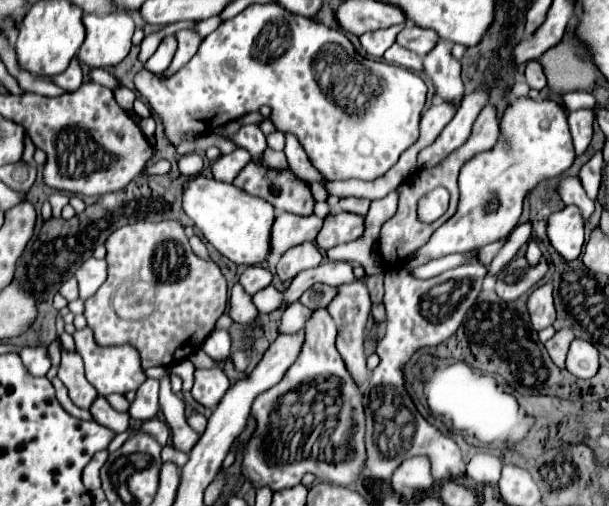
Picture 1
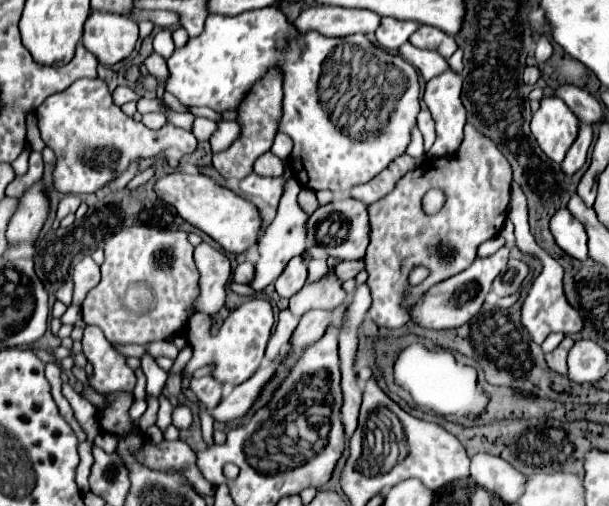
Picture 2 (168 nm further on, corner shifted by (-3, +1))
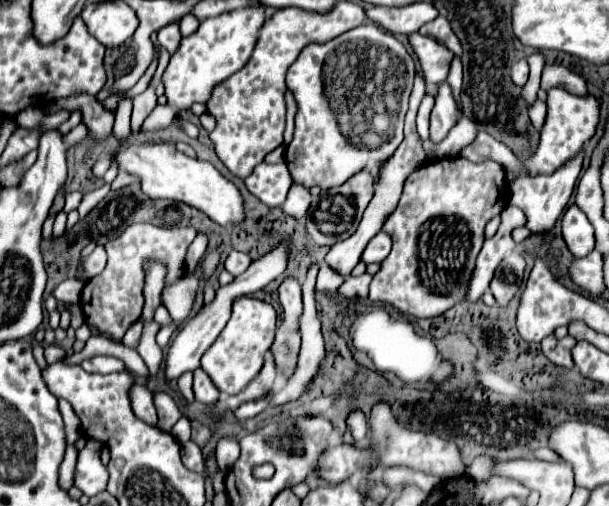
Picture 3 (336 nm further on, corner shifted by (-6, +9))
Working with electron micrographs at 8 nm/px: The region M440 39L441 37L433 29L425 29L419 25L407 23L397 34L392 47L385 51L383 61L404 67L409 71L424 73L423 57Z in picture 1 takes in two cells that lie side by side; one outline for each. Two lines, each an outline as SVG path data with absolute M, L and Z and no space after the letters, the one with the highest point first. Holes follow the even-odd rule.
M407 23L397 34L395 43L423 58L440 39L441 37L433 29L425 29L419 25Z
M396 43L385 51L383 61L385 61L385 63L390 63L391 65L404 67L405 69L409 69L409 71L424 73L423 58L420 58L417 53L409 51L409 49L404 49L404 47L401 47Z

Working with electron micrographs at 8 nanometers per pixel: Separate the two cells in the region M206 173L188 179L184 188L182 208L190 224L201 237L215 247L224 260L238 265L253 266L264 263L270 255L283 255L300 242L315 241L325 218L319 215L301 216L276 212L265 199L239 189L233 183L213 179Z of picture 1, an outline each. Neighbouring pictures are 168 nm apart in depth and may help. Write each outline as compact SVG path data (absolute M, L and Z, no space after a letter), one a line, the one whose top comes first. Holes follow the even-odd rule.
M206 173L188 179L184 188L182 208L190 224L201 237L215 247L224 260L238 265L253 266L264 263L271 255L272 226L277 212L265 199L239 189L233 183L213 179Z
M277 212L275 226L272 226L271 255L281 257L290 247L300 245L300 242L315 241L324 220L319 215Z

